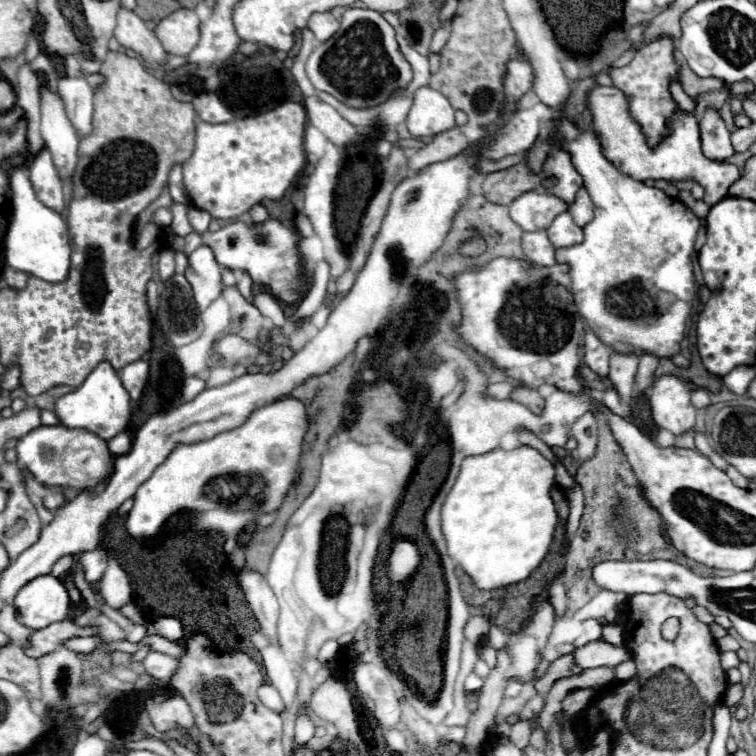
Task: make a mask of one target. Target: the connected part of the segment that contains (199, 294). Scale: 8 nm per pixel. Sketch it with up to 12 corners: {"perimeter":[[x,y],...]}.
{"perimeter":[[206,244],[188,254],[184,276],[200,310],[222,294],[222,272]]}

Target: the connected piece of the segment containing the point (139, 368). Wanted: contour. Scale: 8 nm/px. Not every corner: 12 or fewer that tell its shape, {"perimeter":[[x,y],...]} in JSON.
{"perimeter":[[136,360],[120,370],[132,402],[142,396],[148,364]]}

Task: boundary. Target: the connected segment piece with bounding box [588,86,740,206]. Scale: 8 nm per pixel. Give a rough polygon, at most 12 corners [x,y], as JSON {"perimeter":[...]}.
{"perimeter":[[614,86],[590,92],[604,156],[636,180],[692,180],[708,206],[740,170],[708,160],[678,108],[656,146]]}

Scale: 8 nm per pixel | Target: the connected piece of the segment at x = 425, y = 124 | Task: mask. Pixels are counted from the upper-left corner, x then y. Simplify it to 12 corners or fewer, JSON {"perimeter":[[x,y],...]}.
{"perimeter":[[418,88],[406,126],[436,136],[456,126],[454,108],[434,88]]}

